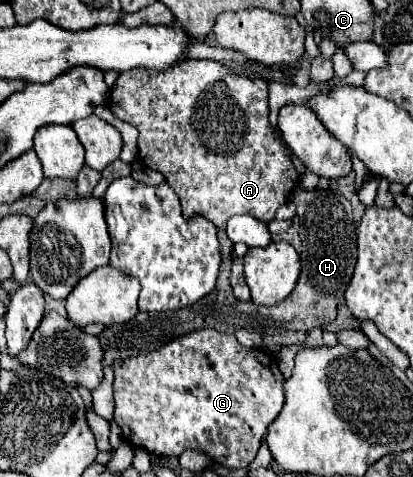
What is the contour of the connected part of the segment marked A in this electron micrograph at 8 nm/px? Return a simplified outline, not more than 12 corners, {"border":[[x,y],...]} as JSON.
{"border":[[130,70],[110,112],[186,216],[274,220],[300,182],[268,82]]}

